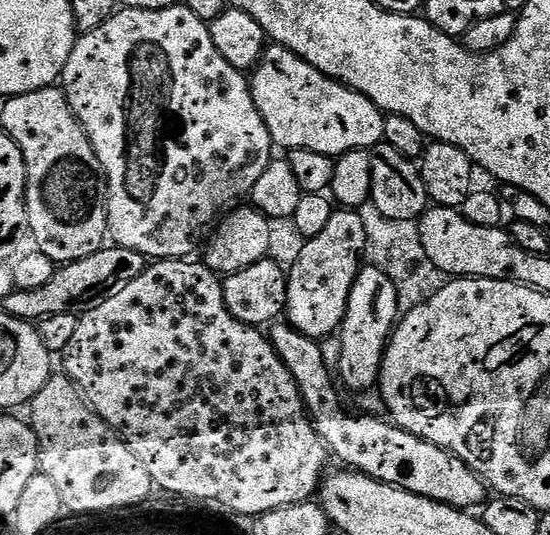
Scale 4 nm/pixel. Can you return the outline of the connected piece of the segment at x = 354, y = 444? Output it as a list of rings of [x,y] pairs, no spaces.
[[[283,320],[276,321],[270,327],[269,339],[299,389],[315,431],[327,445],[328,451],[347,465],[344,467],[464,512],[475,508],[471,506],[482,507],[488,501],[487,483],[456,454],[450,454],[442,446],[426,442],[424,438],[413,436],[390,420],[382,422],[379,418],[350,418],[339,407],[331,374],[323,363],[323,350],[319,347],[322,345],[316,339],[305,336]]]

